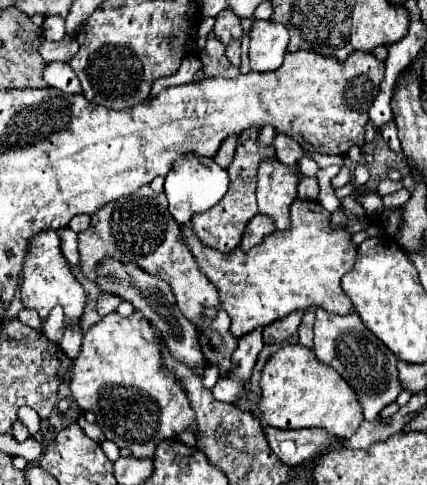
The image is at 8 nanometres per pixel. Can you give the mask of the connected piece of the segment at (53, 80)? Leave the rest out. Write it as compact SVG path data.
M47 63L45 67L45 81L51 83L51 87L57 87L69 95L81 93L81 83L69 63Z

